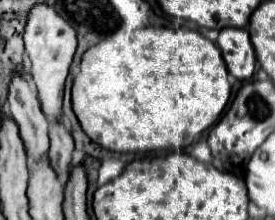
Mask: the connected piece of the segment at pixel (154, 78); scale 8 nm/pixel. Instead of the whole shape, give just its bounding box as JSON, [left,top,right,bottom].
[72,27,228,153]

